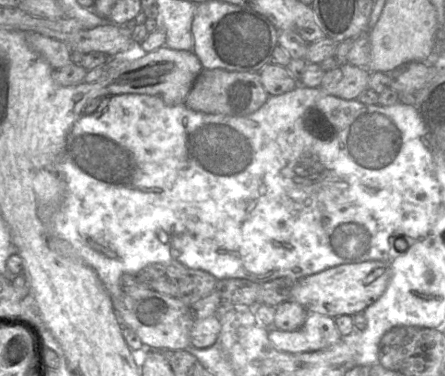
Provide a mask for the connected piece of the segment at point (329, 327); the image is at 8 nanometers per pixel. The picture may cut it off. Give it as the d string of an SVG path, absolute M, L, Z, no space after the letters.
M316 312L309 313L297 330L269 328L268 337L276 349L288 353L318 351L342 339L334 318Z

